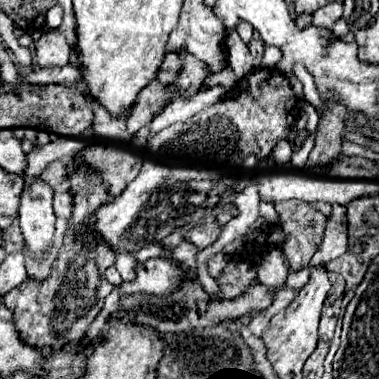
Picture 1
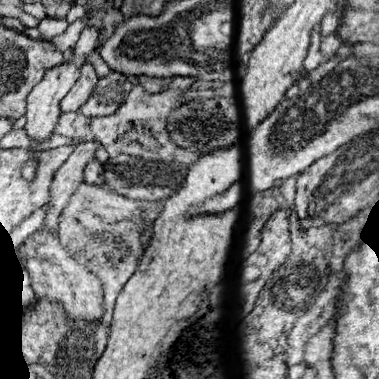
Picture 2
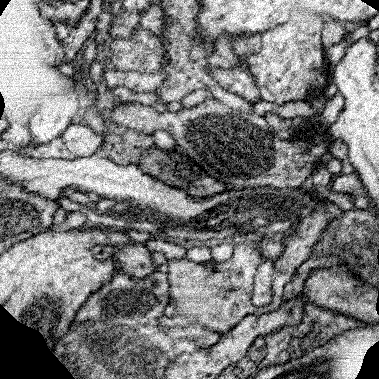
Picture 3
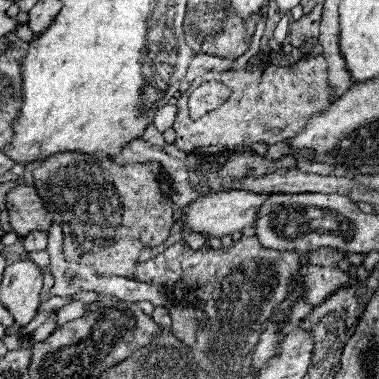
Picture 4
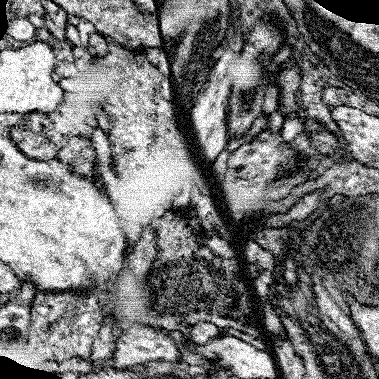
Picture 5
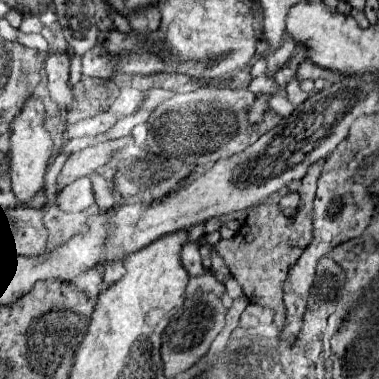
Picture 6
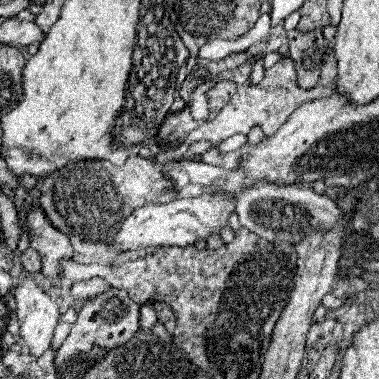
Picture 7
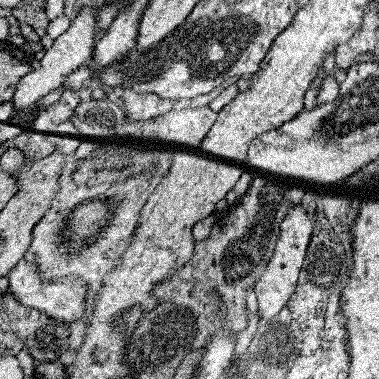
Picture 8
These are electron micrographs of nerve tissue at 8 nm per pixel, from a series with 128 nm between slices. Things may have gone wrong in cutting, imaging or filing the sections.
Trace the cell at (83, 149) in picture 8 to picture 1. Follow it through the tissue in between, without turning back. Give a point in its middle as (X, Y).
(63, 202)

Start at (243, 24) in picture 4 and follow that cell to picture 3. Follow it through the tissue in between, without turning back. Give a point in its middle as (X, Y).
(239, 80)

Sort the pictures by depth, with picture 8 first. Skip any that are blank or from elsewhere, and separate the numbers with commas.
8, 2, 6, 3, 1, 5, 4, 7

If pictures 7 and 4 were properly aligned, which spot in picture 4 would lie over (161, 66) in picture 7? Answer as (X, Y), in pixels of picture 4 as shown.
(166, 67)

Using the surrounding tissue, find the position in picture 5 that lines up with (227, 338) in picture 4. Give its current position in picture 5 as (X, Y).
(331, 180)

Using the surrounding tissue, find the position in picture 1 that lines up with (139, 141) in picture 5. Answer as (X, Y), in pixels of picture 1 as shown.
(208, 125)

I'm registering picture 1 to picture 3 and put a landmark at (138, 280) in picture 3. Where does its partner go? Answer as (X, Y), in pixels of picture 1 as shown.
(196, 281)

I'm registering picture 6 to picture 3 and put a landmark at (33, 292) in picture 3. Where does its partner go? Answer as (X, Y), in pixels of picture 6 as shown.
(122, 359)

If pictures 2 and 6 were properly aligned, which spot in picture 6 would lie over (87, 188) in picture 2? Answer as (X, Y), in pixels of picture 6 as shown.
(76, 195)

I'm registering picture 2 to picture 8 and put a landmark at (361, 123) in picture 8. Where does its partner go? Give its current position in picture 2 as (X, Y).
(347, 103)

